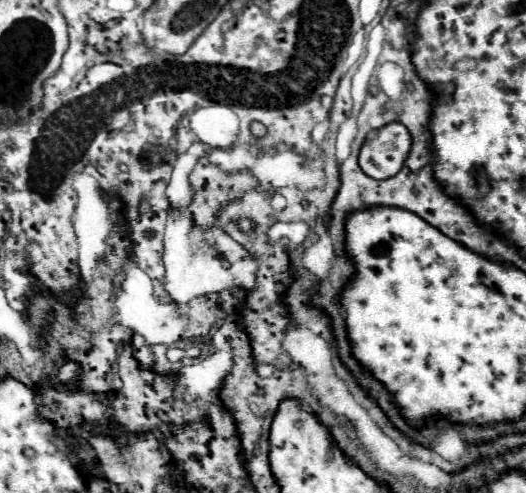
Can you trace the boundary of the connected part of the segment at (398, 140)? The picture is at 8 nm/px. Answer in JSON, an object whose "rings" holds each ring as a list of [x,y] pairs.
{"rings":[[[389,123],[379,129],[375,139],[365,141],[358,163],[365,174],[377,180],[396,175],[411,149],[412,139],[405,125]]]}

